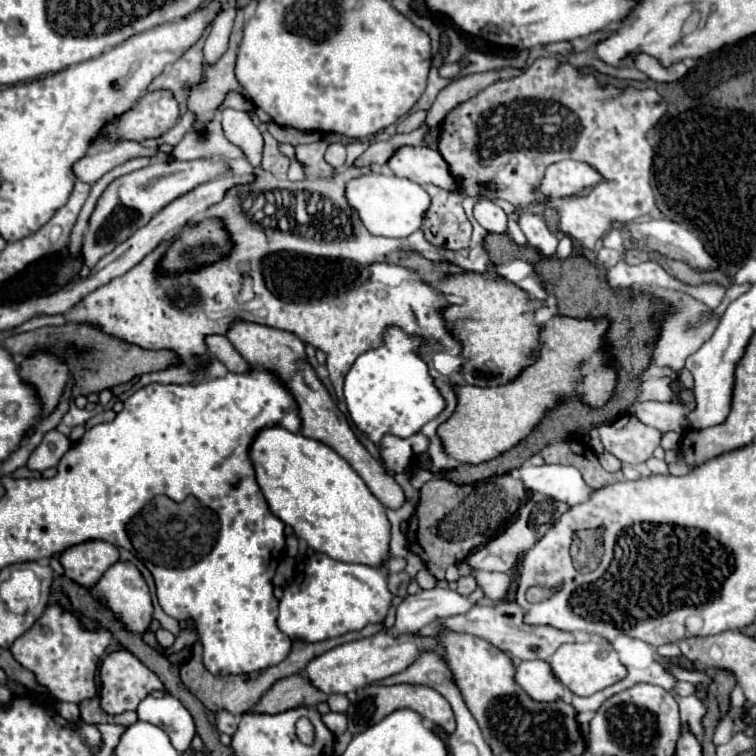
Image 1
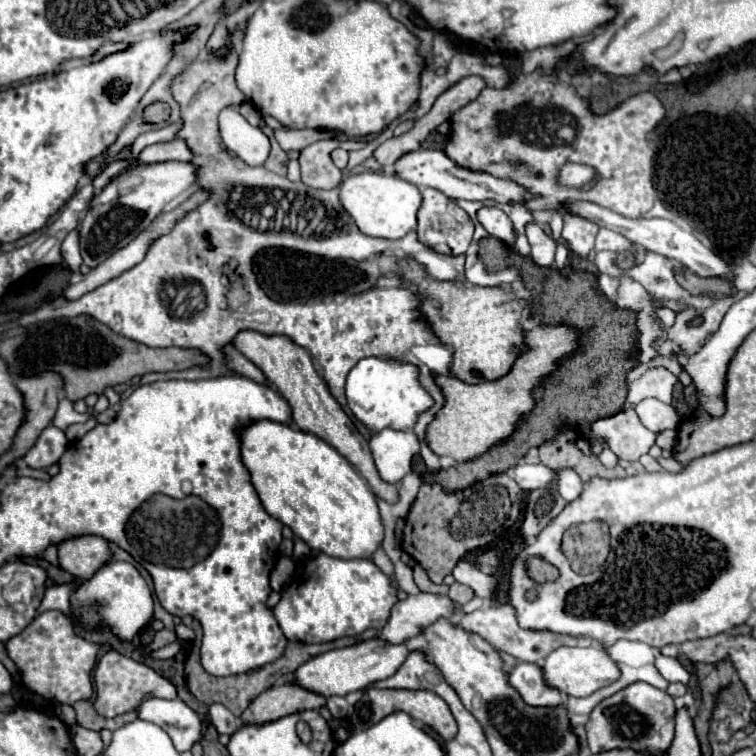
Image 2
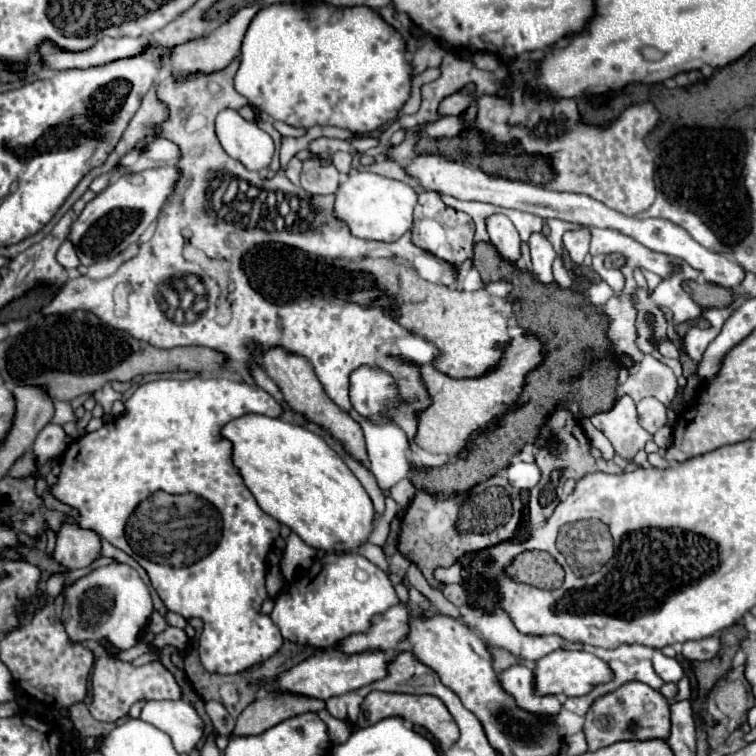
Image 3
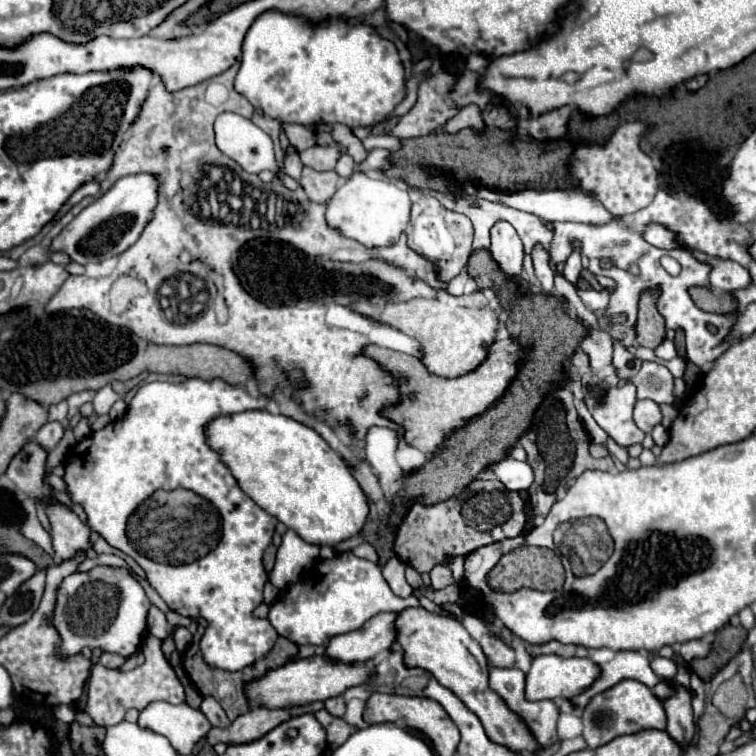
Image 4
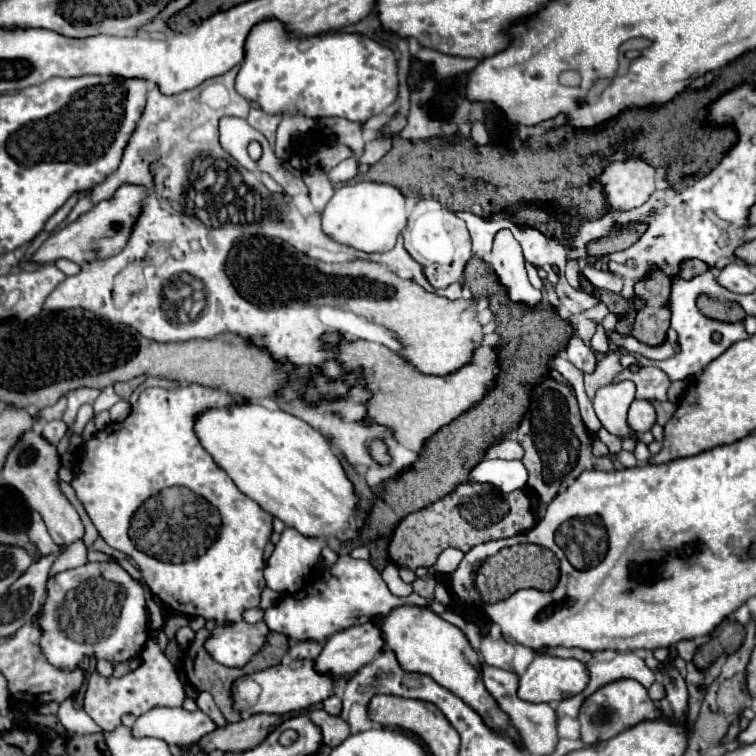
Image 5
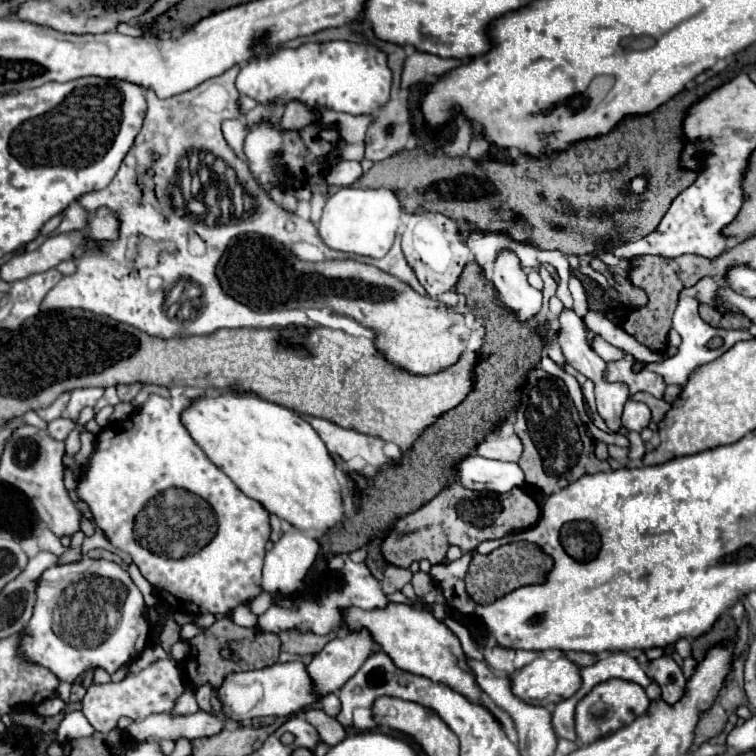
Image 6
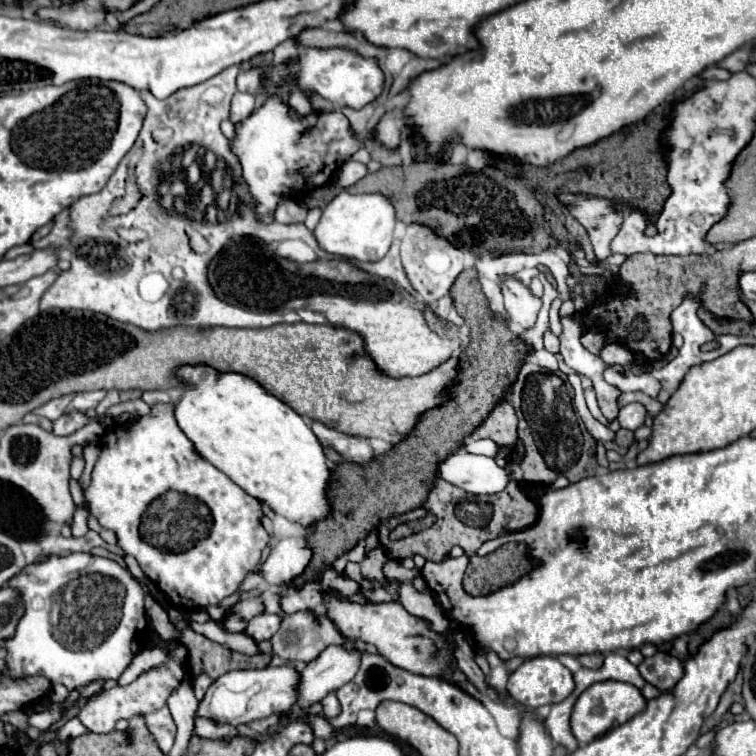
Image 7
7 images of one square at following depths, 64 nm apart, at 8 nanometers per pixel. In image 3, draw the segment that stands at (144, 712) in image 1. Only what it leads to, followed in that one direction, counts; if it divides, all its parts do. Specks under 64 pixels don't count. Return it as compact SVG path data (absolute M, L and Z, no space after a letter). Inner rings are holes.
M150 700L144 704L140 720L166 732L172 738L176 752L180 754L190 752L204 734L202 718L194 706L184 700Z

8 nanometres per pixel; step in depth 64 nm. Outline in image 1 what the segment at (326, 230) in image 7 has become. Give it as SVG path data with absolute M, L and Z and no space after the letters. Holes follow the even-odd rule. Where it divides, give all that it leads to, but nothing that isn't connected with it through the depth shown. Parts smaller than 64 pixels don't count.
M364 174L360 178L354 178L346 186L346 196L352 208L356 208L364 226L376 236L390 236L390 238L410 236L412 232L422 228L424 214L430 208L430 196L420 184L394 174L390 176Z

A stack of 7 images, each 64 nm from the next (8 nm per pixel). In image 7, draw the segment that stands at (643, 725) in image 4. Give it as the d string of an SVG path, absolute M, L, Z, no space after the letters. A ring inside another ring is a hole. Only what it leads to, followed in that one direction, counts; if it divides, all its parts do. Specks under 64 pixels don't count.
M618 680L598 682L598 684L592 684L592 688L588 688L576 700L574 710L572 710L572 720L570 720L572 732L580 744L588 744L594 738L606 734L608 730L632 720L644 708L646 708L646 698L642 696L642 692L636 686L632 686L628 682L618 682Z

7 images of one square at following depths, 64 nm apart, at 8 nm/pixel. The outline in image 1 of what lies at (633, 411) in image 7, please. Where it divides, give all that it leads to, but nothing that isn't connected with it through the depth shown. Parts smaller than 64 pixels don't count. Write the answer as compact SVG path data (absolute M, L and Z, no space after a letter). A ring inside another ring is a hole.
M638 402L634 416L660 432L684 432L688 428L688 410L676 402Z

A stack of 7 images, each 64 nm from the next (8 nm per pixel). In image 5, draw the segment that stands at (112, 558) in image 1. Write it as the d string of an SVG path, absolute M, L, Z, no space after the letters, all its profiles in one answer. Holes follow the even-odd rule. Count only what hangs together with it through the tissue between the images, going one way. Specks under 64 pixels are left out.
M38 430L26 432L16 448L12 448L12 452L8 454L8 460L4 464L2 470L2 478L14 486L24 498L26 502L42 516L42 520L46 522L46 528L52 536L52 540L58 546L70 546L72 542L78 542L84 538L84 526L80 522L78 512L74 510L74 506L66 500L66 496L60 492L58 488L58 468L60 468L60 460L56 454L56 448L52 444L48 444Z

